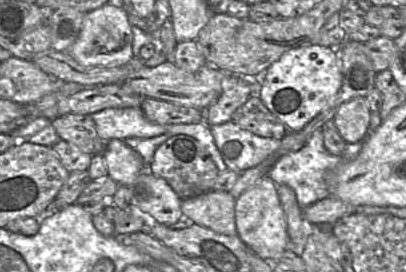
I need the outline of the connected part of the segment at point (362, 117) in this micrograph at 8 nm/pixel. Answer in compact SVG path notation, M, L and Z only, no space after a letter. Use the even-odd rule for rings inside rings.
M355 97L344 102L333 120L346 143L356 143L361 141L370 126L371 111L367 97Z

